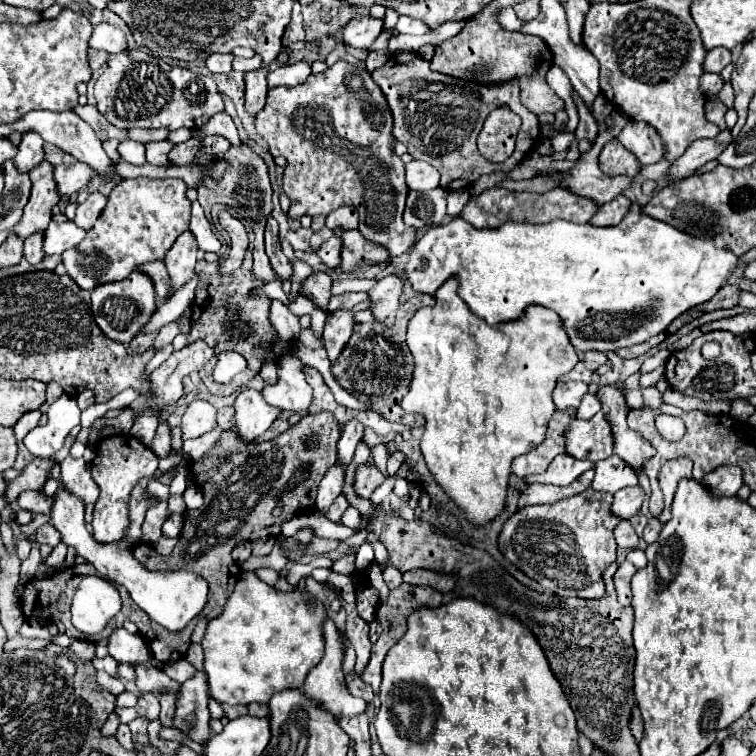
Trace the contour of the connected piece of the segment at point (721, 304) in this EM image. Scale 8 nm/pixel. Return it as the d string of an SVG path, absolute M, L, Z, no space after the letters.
M726 283L726 285L719 289L714 299L697 306L696 311L701 315L714 311L714 309L728 309L728 307L734 307L736 301L738 301L738 287L730 287Z

